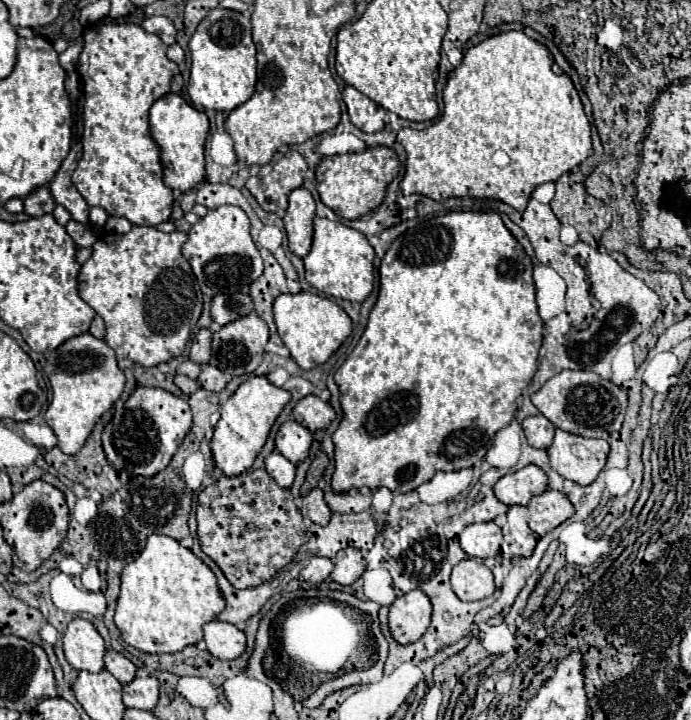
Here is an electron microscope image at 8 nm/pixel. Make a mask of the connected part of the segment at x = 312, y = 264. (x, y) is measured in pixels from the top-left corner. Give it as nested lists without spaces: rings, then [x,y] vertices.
[[[314,217],[314,239],[310,253],[304,257],[306,281],[332,299],[364,301],[374,287],[374,249],[368,239],[340,221]]]

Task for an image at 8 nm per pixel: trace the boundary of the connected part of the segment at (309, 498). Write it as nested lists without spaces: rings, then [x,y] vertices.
[[[312,489],[300,505],[300,513],[304,519],[316,523],[316,525],[328,525],[330,521],[330,509],[324,503],[324,495],[320,489]]]

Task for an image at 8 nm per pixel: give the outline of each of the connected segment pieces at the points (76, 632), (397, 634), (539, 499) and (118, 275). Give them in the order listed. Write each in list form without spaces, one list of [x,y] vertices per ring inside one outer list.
[[[76,617],[68,623],[68,629],[64,633],[64,655],[74,669],[86,669],[90,673],[102,671],[104,651],[104,639],[90,621]]]
[[[414,589],[404,597],[398,597],[390,605],[388,613],[388,627],[394,641],[398,645],[416,643],[428,629],[430,615],[432,615],[432,605],[422,591]]]
[[[546,489],[542,495],[530,499],[528,511],[530,511],[530,529],[542,537],[552,529],[556,529],[560,523],[564,523],[574,513],[574,507],[564,493]]]
[[[134,225],[128,233],[108,233],[92,245],[90,259],[80,271],[80,297],[104,319],[106,337],[104,341],[116,351],[116,357],[130,357],[134,363],[152,367],[172,357],[182,355],[192,327],[202,313],[202,293],[192,273],[190,263],[182,255],[182,245],[186,243],[186,233],[172,231],[162,233],[154,227]]]

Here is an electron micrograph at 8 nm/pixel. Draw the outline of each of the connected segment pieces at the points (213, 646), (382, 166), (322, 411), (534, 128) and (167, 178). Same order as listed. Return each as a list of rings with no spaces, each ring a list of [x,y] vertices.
[[[216,619],[204,625],[204,641],[210,655],[218,659],[236,659],[246,649],[244,633],[236,625]]]
[[[368,147],[360,153],[324,157],[316,167],[316,189],[326,207],[342,219],[358,219],[374,211],[386,193],[388,183],[398,175],[398,155],[390,147]]]
[[[314,395],[304,397],[302,401],[298,401],[292,415],[300,425],[304,425],[310,431],[326,429],[332,423],[332,419],[336,417],[334,409],[328,403],[324,403],[322,399],[314,397]]]
[[[506,31],[468,49],[460,67],[448,77],[444,87],[442,117],[424,131],[402,129],[398,133],[398,141],[408,155],[400,192],[405,196],[420,193],[434,201],[446,201],[450,197],[494,199],[508,203],[516,211],[524,211],[538,185],[558,181],[560,175],[590,157],[590,121],[578,91],[568,75],[556,75],[552,71],[552,63],[550,51],[522,31]]]
[[[168,93],[150,107],[150,133],[160,149],[164,185],[186,193],[204,179],[204,143],[208,137],[208,117],[190,107],[180,95]]]

